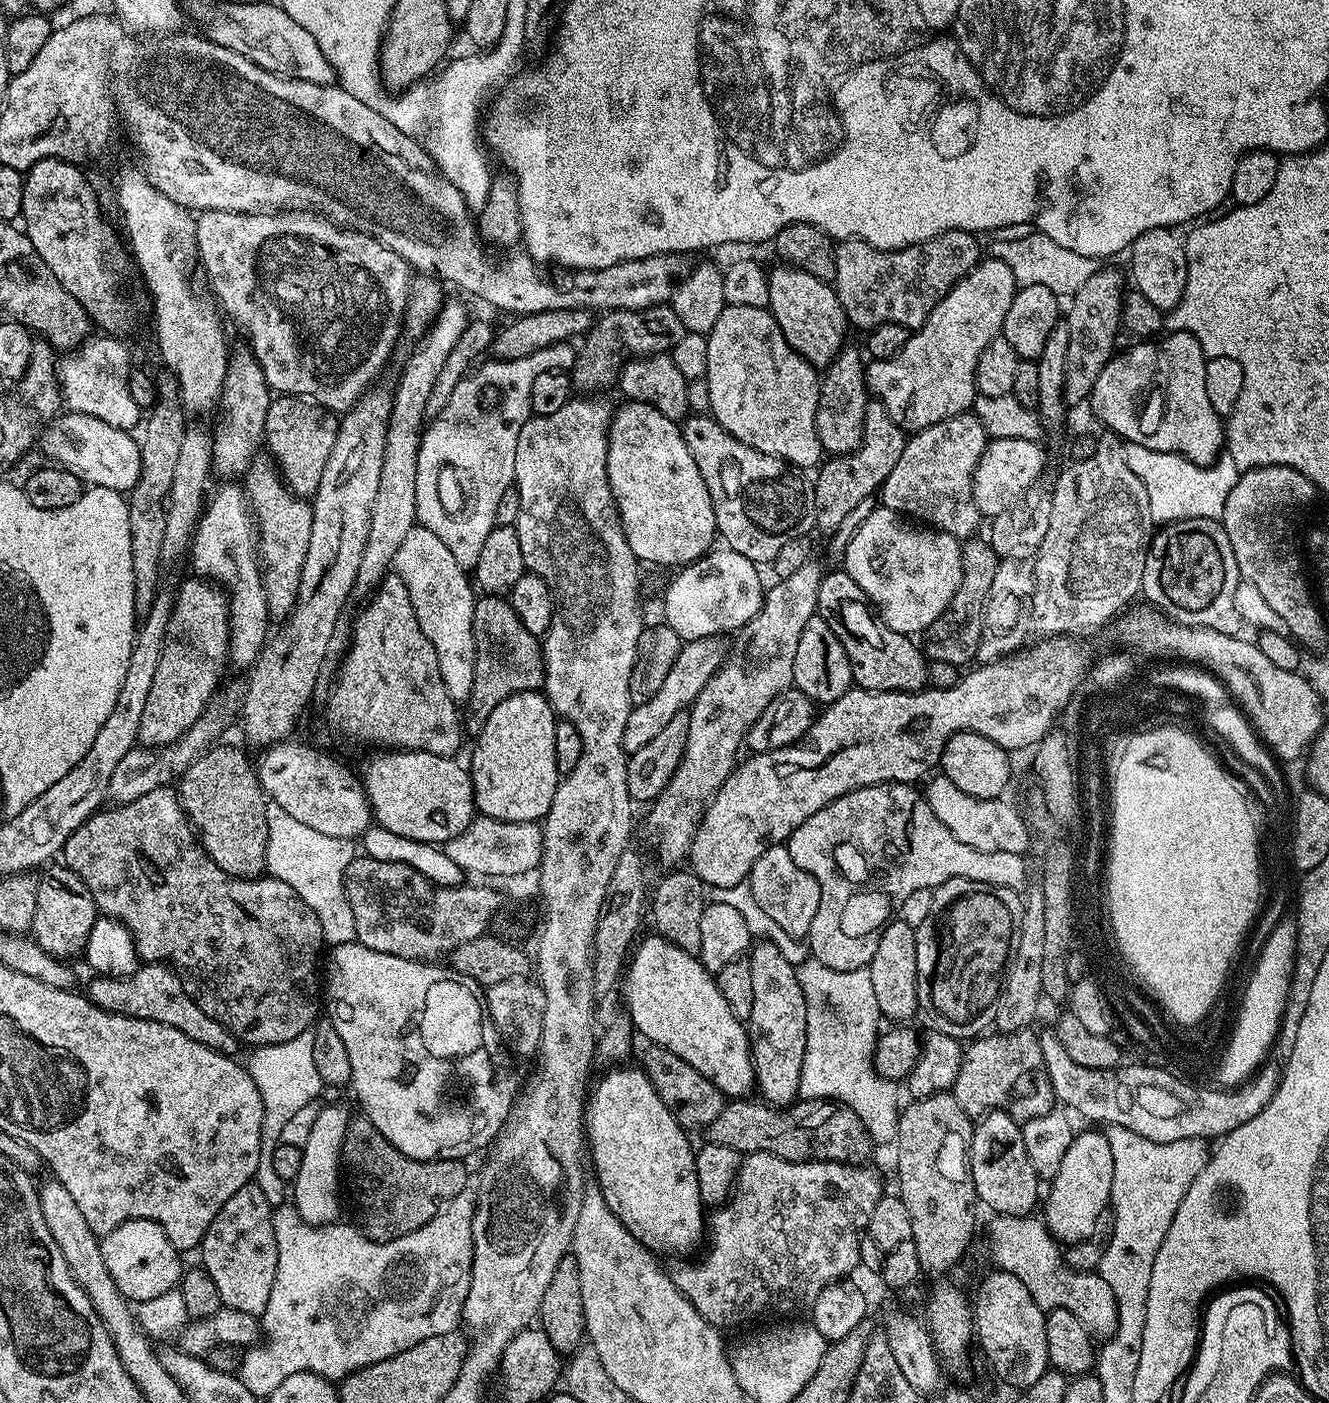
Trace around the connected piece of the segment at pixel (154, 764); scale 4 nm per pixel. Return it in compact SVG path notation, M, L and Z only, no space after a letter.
M212 706L205 708L204 715L196 719L194 726L190 726L186 734L177 738L172 744L132 748L122 757L122 762L114 766L107 799L112 800L111 803L116 806L129 804L134 802L134 798L142 798L142 794L150 794L150 790L171 785L173 781L181 777L189 766L218 740L216 738L220 731L228 724L227 714L220 708L214 708Z

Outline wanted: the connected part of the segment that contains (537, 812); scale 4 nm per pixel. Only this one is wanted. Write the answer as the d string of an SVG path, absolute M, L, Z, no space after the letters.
M539 691L519 692L494 706L488 716L483 717L480 733L476 736L476 745L472 748L472 764L470 763L470 775L472 777L472 801L476 803L476 812L480 816L488 816L491 820L505 820L506 822L540 822L550 810L550 802L556 793L558 773L556 759L554 758L554 734L556 733L557 721L547 699Z

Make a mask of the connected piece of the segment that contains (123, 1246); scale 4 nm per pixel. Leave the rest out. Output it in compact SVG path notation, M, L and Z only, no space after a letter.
M127 1220L122 1222L110 1234L100 1240L100 1253L106 1270L110 1270L110 1278L114 1286L124 1295L125 1300L135 1302L158 1298L158 1294L166 1294L171 1288L179 1285L185 1271L180 1265L181 1253L166 1238L162 1226L152 1220Z

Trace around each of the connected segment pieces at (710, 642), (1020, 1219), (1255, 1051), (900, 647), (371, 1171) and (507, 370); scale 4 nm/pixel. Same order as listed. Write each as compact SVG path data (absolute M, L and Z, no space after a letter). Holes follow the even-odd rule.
M707 636L697 640L689 640L681 647L678 658L674 658L674 666L670 666L670 674L662 686L648 700L641 700L628 713L626 726L622 734L625 753L631 754L642 750L646 742L651 742L662 734L662 730L675 716L681 715L698 698L698 694L710 682L710 678L724 662L726 644L720 636Z
M993 1215L992 1221L988 1224L988 1248L992 1251L992 1260L997 1269L1001 1272L1009 1272L1014 1274L1014 1278L1018 1278L1018 1282L1022 1282L1022 1286L1026 1286L1026 1290L1030 1290L1030 1298L1034 1298L1034 1302L1039 1308L1051 1310L1061 1308L1062 1310L1070 1310L1070 1314L1074 1314L1074 1318L1078 1318L1078 1322L1082 1322L1088 1328L1089 1333L1095 1334L1100 1338L1107 1337L1116 1330L1116 1299L1110 1290L1110 1286L1106 1286L1104 1279L1095 1271L1093 1272L1076 1272L1064 1261L1064 1253L1061 1245L1048 1233L1048 1226L1043 1219L1037 1218L1035 1215L1026 1216L1001 1216Z
M1295 915L1282 917L1269 932L1242 993L1246 996L1242 1020L1236 1030L1236 1038L1224 1061L1224 1080L1234 1082L1237 1087L1250 1080L1267 1059L1267 1052L1277 1041L1280 1023L1292 985L1293 966L1296 964L1297 922Z
M825 571L821 575L816 611L819 619L824 620L830 630L834 630L838 642L842 642L852 664L853 681L869 692L921 691L928 684L928 666L923 651L917 645L915 648L911 644L913 641L901 632L889 632L881 627L863 603L840 604L841 573L837 572Z
M363 1114L351 1117L344 1135L342 1168L346 1173L346 1184L352 1187L352 1200L356 1203L356 1216L360 1219L359 1227L369 1240L393 1240L402 1238L430 1222L458 1194L469 1187L468 1168L463 1159L459 1160L415 1160L402 1150L398 1150L380 1133Z
M556 344L556 352L547 352L545 348L530 354L521 360L489 359L479 365L486 378L484 382L492 380L504 390L504 402L484 402L490 408L485 417L478 414L472 392L464 390L458 394L458 400L452 402L450 408L444 408L439 415L423 429L418 450L416 473L418 480L414 480L414 502L416 503L416 519L419 527L430 530L430 534L438 534L446 550L450 550L454 562L465 570L475 569L478 554L482 554L482 545L485 544L488 533L496 524L496 507L514 484L514 450L518 446L518 434L522 430L524 421L530 416L530 389L534 387L534 378L542 374L542 370L550 370L552 356L560 356L564 352L564 344ZM457 466L464 469L470 466L467 475L470 484L476 487L476 496L480 499L480 509L473 520L462 520L450 513L444 518L434 516L434 500L438 500L438 474L446 467ZM482 472L494 472L484 476ZM480 474L480 476L472 476Z

